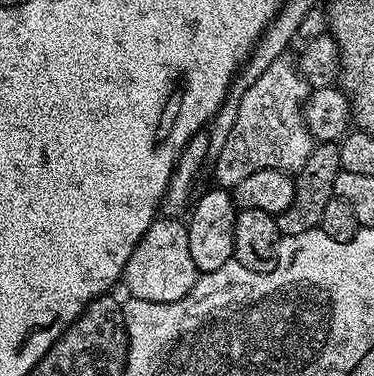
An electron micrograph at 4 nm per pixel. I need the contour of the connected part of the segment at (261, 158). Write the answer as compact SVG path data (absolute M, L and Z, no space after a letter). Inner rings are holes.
M288 59L278 60L270 67L266 67L266 71L258 75L254 87L250 87L246 95L242 95L242 103L238 107L238 119L234 119L234 127L230 127L226 147L222 147L222 151L215 154L215 184L231 191L238 183L242 183L242 179L254 175L254 171L280 169L289 175L299 171L306 163L306 159L310 159L314 148L314 142L304 118L304 105L308 102L309 92L310 86L305 76L293 62L291 65Z

